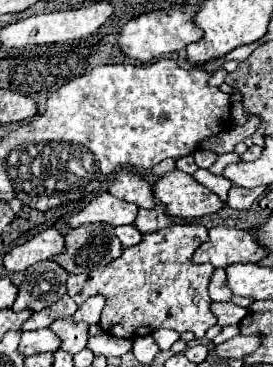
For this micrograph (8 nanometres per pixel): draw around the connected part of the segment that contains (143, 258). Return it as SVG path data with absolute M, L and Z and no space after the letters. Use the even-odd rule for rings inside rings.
M171 226L145 234L141 244L125 248L123 254L105 268L89 274L69 274L67 294L77 304L83 304L95 294L105 296L107 304L99 326L117 338L137 338L159 328L171 328L179 334L193 332L197 338L203 338L205 332L217 324L215 314L209 310L211 298L207 292L213 266L193 264L191 256L207 238L205 226Z

